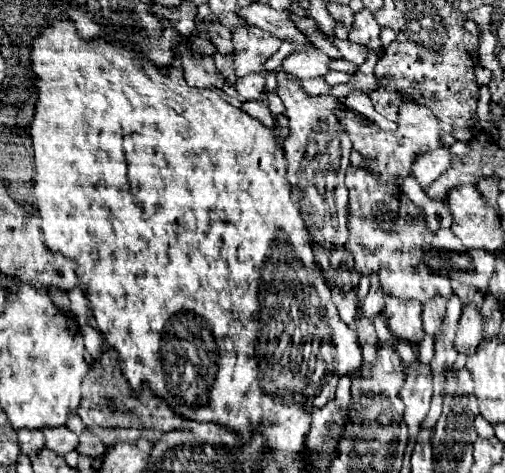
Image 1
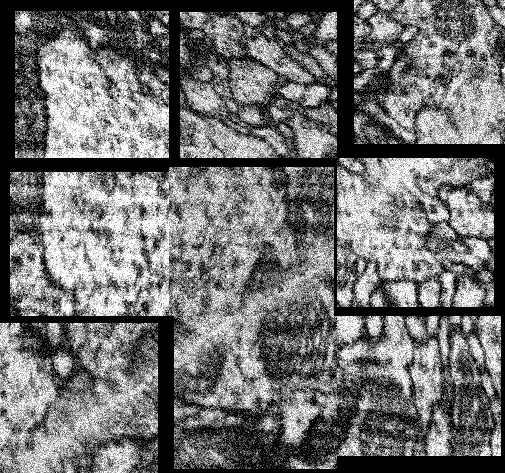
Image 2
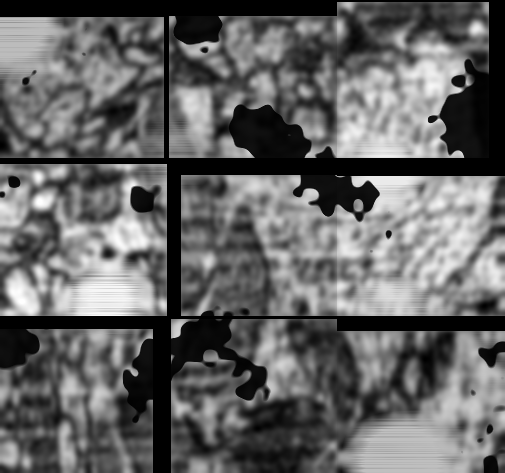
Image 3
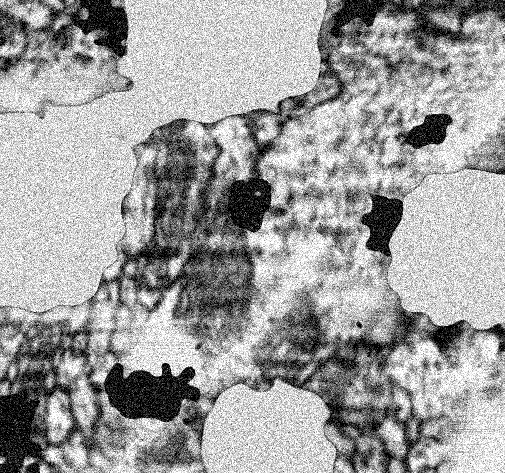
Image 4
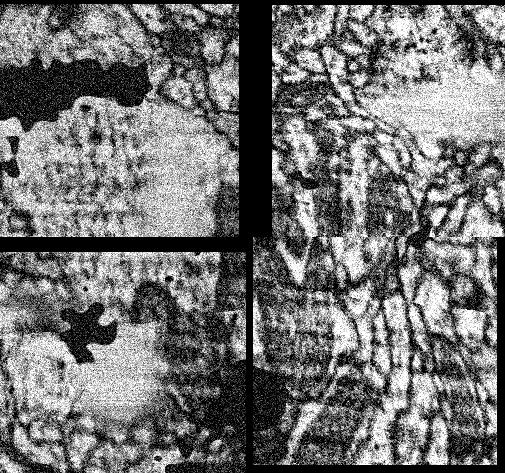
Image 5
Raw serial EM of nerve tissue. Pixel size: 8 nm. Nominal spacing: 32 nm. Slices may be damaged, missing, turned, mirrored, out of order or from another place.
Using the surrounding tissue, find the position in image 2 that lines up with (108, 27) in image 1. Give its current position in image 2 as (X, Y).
(114, 43)

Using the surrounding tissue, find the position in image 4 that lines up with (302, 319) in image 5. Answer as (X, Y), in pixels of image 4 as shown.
(208, 310)

